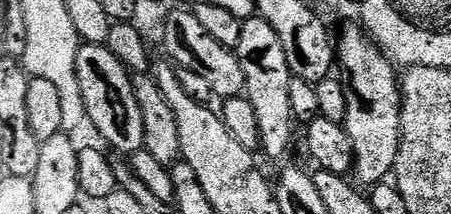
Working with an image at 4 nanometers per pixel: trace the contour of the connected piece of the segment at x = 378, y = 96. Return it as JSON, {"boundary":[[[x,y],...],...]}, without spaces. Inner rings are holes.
{"boundary":[[[358,30],[342,32],[341,43],[338,41],[335,46],[335,62],[339,70],[341,66],[339,81],[347,100],[347,116],[343,125],[353,149],[351,174],[365,188],[372,188],[384,183],[397,163],[397,149],[401,143],[401,96],[398,75],[393,75],[394,63]]]}

